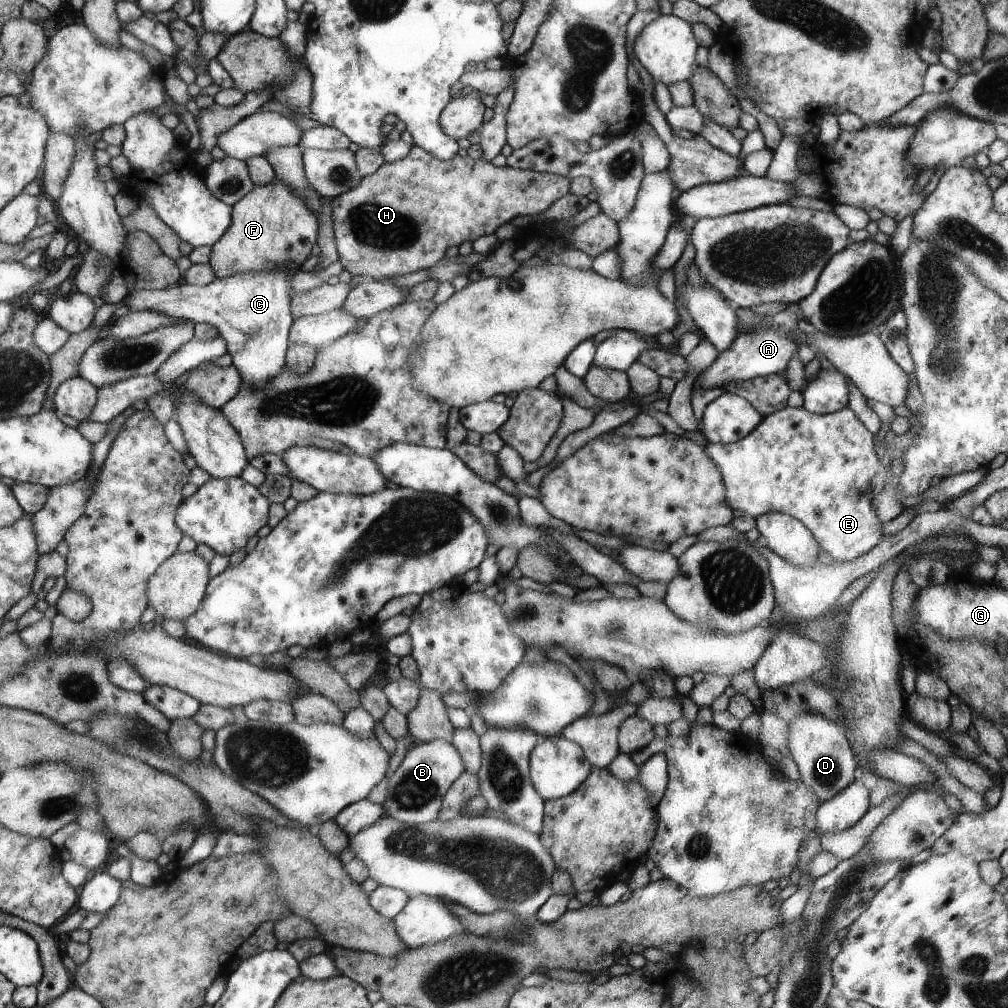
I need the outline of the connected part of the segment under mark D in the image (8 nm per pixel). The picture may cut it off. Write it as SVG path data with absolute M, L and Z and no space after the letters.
M805 713L795 723L788 724L788 731L788 752L797 766L800 781L815 793L819 802L831 799L852 783L855 760L841 723L820 714Z

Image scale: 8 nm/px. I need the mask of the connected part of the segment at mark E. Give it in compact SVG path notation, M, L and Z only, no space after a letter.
M785 406L781 410L772 412L761 419L761 422L743 439L736 440L732 443L709 443L707 448L709 458L713 464L720 469L720 475L724 479L725 496L728 499L729 508L734 511L739 511L742 514L749 516L759 516L765 513L783 513L789 515L798 521L801 521L805 528L812 532L812 535L819 542L820 548L828 552L834 561L850 561L858 556L864 555L867 551L871 551L875 546L883 543L883 524L876 517L874 508L871 508L871 486L869 480L871 476L875 476L877 468L879 468L879 460L873 452L873 444L871 444L871 434L865 430L865 425L857 418L856 414L848 406L840 408L832 413L818 415L817 413L809 412L803 407Z

